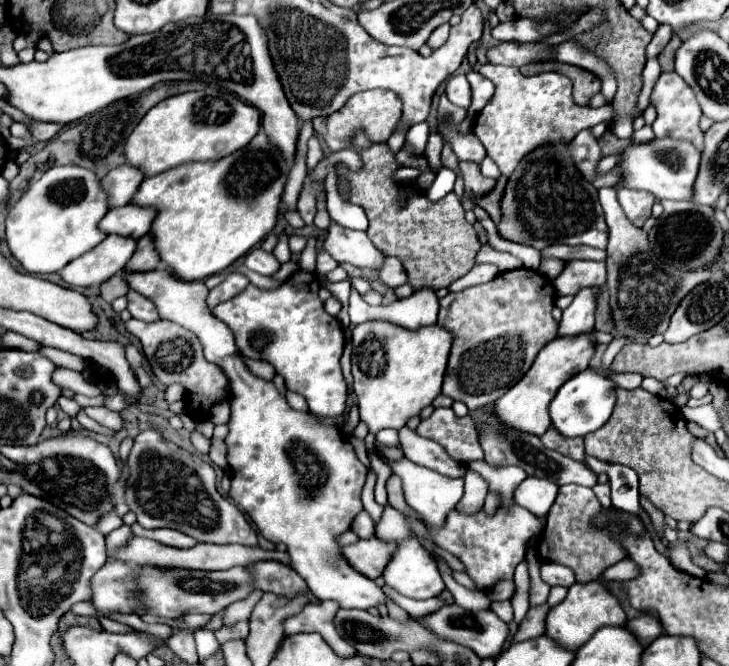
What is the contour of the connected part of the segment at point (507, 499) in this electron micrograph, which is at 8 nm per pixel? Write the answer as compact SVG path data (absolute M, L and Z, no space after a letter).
M474 461L470 465L466 465L466 469L472 469L476 473L480 473L488 485L490 485L490 491L496 491L502 495L502 507L510 507L514 501L512 501L512 493L514 489L528 477L524 473L524 469L520 467L498 467L498 469L492 469L486 461Z

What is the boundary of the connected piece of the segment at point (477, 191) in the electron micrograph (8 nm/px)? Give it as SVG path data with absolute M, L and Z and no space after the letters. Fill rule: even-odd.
M464 163L464 187L466 187L466 193L464 193L464 207L466 209L472 209L472 201L470 197L472 195L484 195L488 193L492 187L494 187L494 179L488 179L480 173L480 165L476 163Z

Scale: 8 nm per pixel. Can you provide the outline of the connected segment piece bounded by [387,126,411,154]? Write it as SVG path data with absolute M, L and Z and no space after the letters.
M406 126L406 127L403 128L403 129L406 129L406 130L395 132L388 139L387 143L390 147L390 150L394 154L396 154L401 149L401 147L403 146L406 134L408 132L408 129L410 129L410 128L411 128L410 126Z

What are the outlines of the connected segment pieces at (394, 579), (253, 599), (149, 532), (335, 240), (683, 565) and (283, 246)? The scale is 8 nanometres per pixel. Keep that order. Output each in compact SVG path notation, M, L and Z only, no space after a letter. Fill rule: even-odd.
M404 539L398 545L398 553L384 569L386 585L412 599L436 597L444 589L444 581L430 553L418 539Z
M252 591L246 599L232 603L232 605L226 609L224 625L234 625L234 623L238 623L238 621L242 621L242 619L250 619L250 613L252 613L252 609L254 609L254 605L258 603L260 597L262 597L262 591Z
M138 523L132 525L132 533L138 537L148 537L148 539L154 539L162 545L180 547L180 549L188 549L188 547L194 547L198 543L194 537L188 537L176 529L144 529Z
M336 223L328 229L328 237L324 241L324 249L338 261L350 263L360 269L374 269L378 271L384 265L386 255L380 253L364 231L344 229Z
M683 542L677 547L669 548L669 557L672 565L692 576L705 578L707 572L695 565L691 559L688 543Z
M280 233L278 235L278 245L274 247L274 251L272 251L272 255L280 261L280 263L286 263L286 261L290 261L290 249L288 249L288 235L286 233Z

